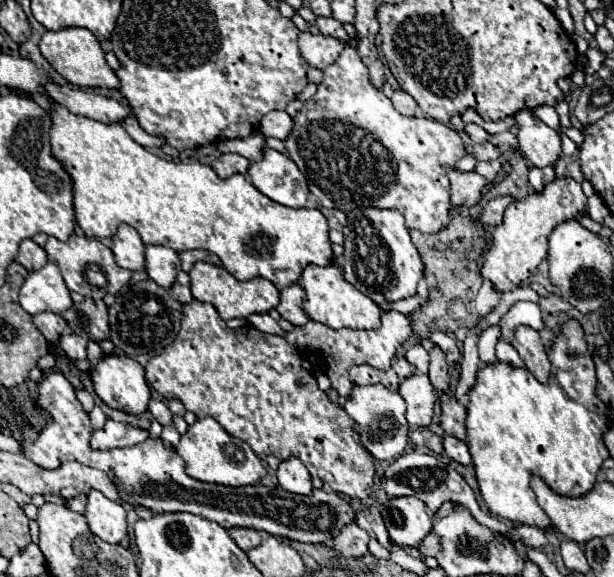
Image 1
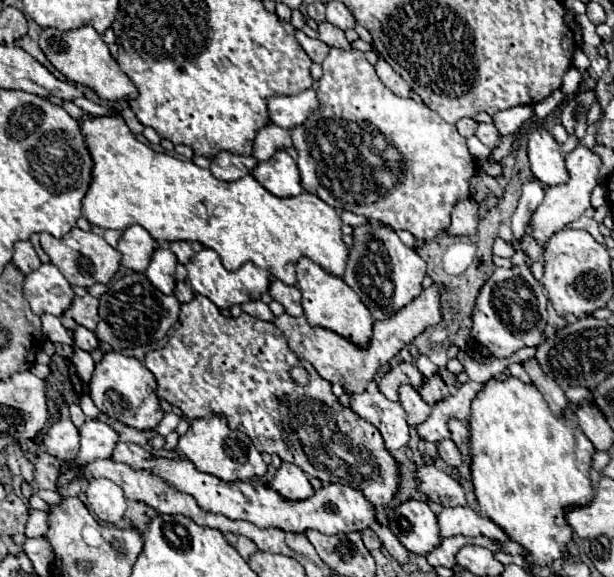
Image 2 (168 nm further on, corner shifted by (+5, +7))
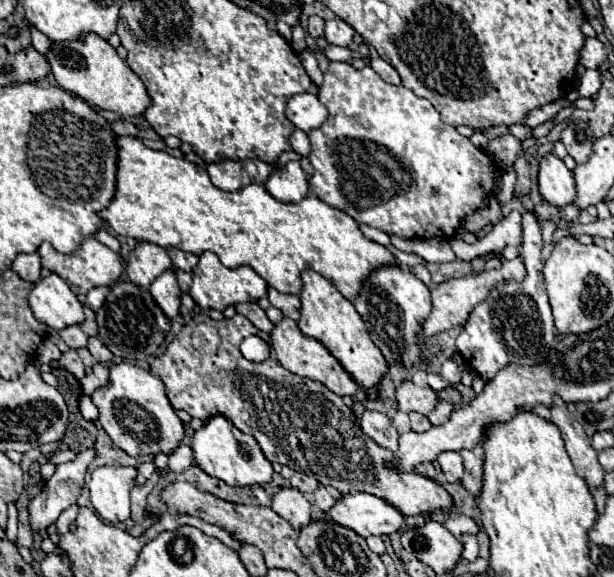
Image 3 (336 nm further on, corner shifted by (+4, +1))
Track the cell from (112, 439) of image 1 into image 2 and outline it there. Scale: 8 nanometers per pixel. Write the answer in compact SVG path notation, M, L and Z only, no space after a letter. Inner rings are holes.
M86 420L80 428L80 452L74 460L66 462L66 472L58 476L58 486L68 484L74 480L74 470L96 460L96 458L110 458L114 446L118 444L118 432L100 420Z

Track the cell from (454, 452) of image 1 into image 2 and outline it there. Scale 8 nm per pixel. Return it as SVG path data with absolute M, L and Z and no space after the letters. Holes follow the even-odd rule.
M450 438L438 442L438 454L440 454L440 458L442 458L446 464L450 464L450 466L454 466L454 468L458 468L458 466L464 462L458 446L456 446Z

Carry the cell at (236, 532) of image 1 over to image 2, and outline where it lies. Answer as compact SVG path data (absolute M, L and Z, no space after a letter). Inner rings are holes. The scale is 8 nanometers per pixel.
M226 532L224 536L226 536L226 540L240 552L240 556L242 556L244 560L248 560L248 556L252 556L252 554L258 550L256 544L254 544L250 538L246 538L246 536L238 536L238 534L234 534L234 532Z

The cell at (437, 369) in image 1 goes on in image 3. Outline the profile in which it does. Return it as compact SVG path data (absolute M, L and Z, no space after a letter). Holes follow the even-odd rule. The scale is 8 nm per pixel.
M441 400L441 402L439 402L439 406L437 406L437 408L435 408L427 418L429 418L429 422L431 422L433 426L439 426L439 424L447 422L447 418L451 416L451 412L453 412L453 404L449 404L449 402Z

